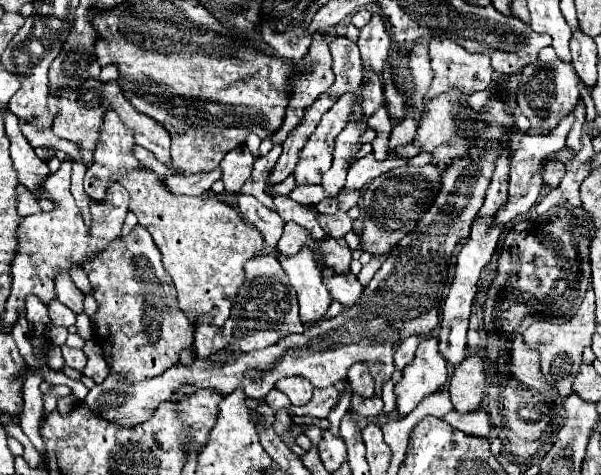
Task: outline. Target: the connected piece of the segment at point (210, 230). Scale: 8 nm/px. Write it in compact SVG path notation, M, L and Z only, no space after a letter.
M109 110L109 114L105 114L101 138L99 138L99 144L95 148L95 154L93 154L93 164L87 168L87 174L85 174L85 192L93 200L103 200L107 184L119 182L121 186L125 186L127 192L131 194L129 210L133 210L139 224L143 224L151 232L157 248L161 250L163 268L167 270L167 274L171 276L171 280L177 288L179 308L187 314L187 318L189 318L193 327L207 322L207 324L215 324L217 328L221 328L223 322L231 314L239 286L245 282L243 266L245 266L247 260L255 258L261 252L263 236L257 228L243 222L243 218L237 214L237 210L233 206L229 206L229 204L225 204L217 198L171 194L159 182L159 176L155 172L139 166L139 162L133 158L133 146L135 146L133 132L129 128L125 128L125 124L119 120L119 116L115 112Z

